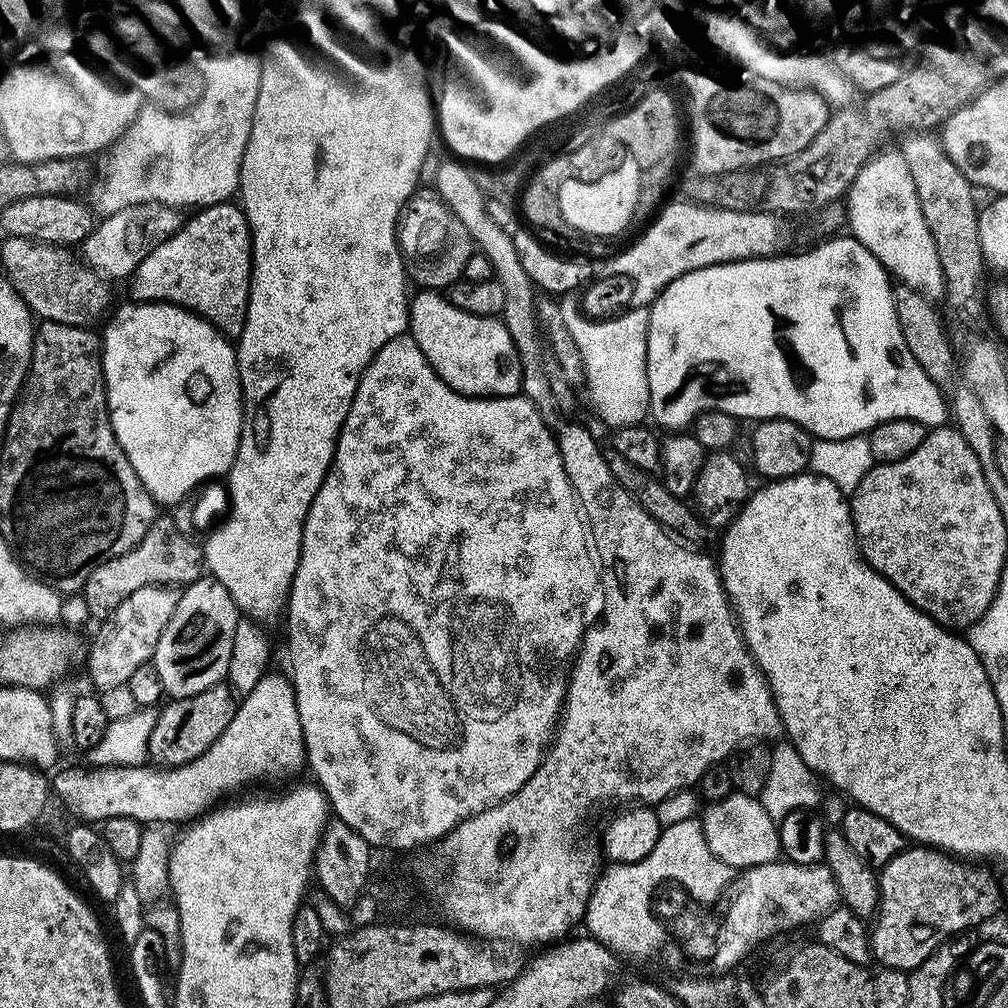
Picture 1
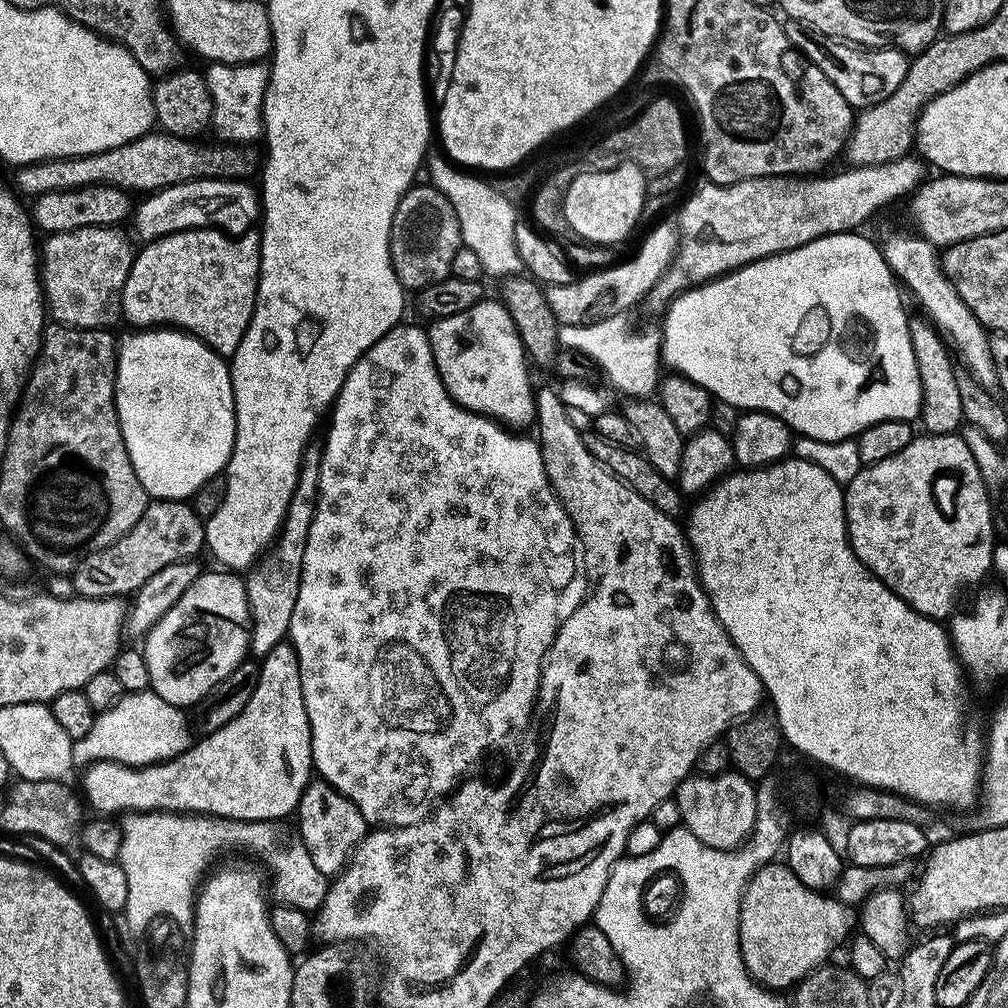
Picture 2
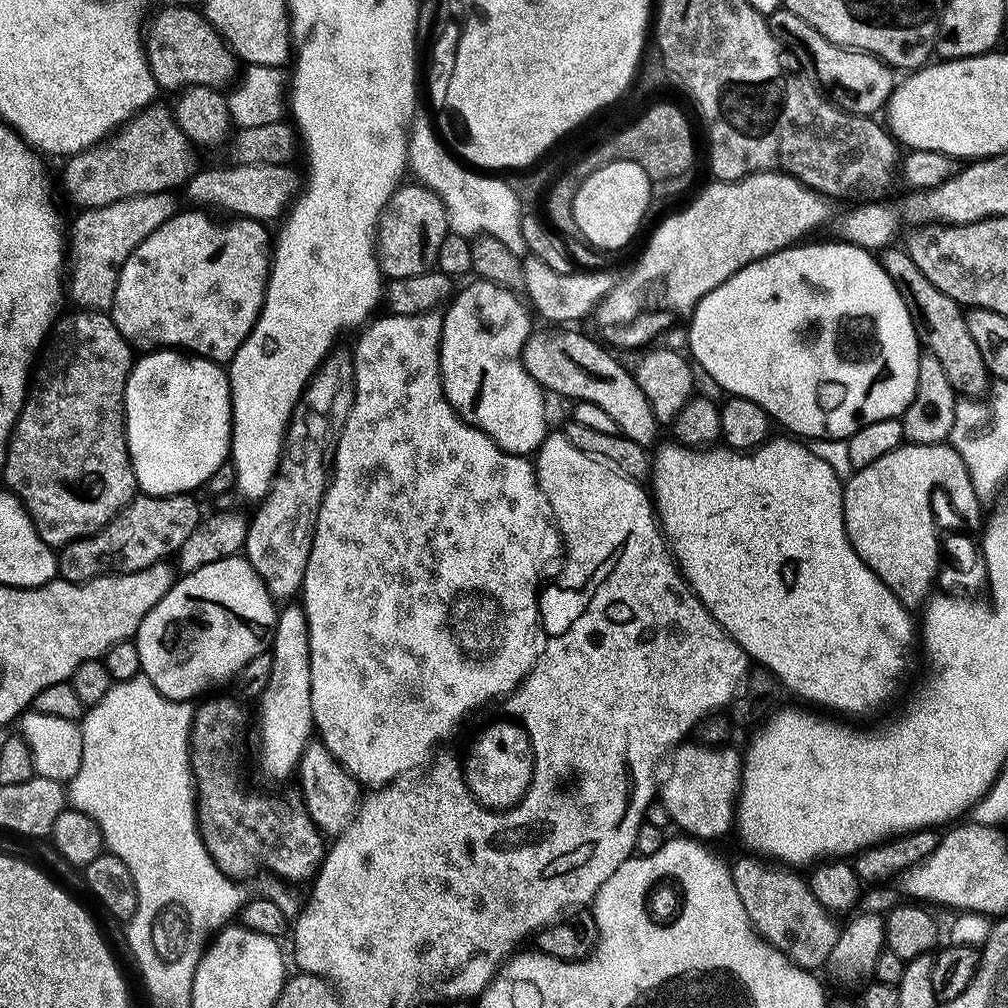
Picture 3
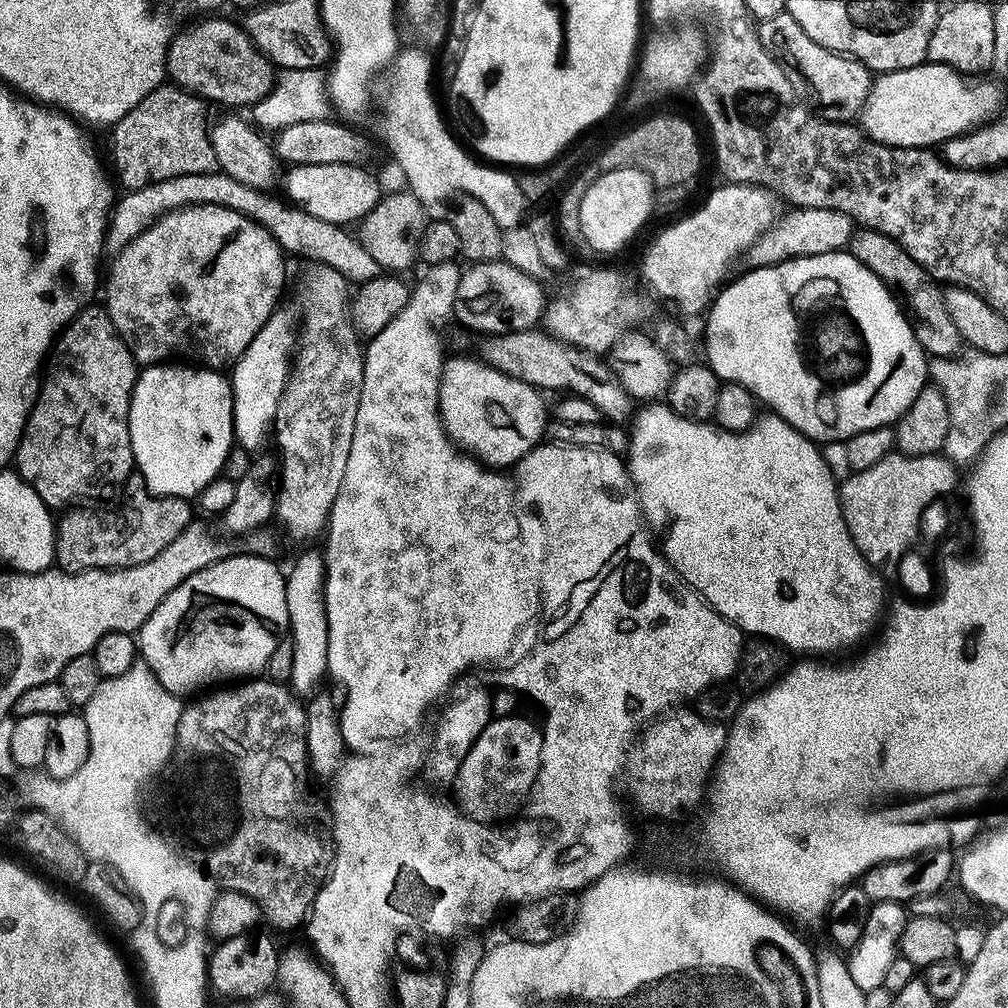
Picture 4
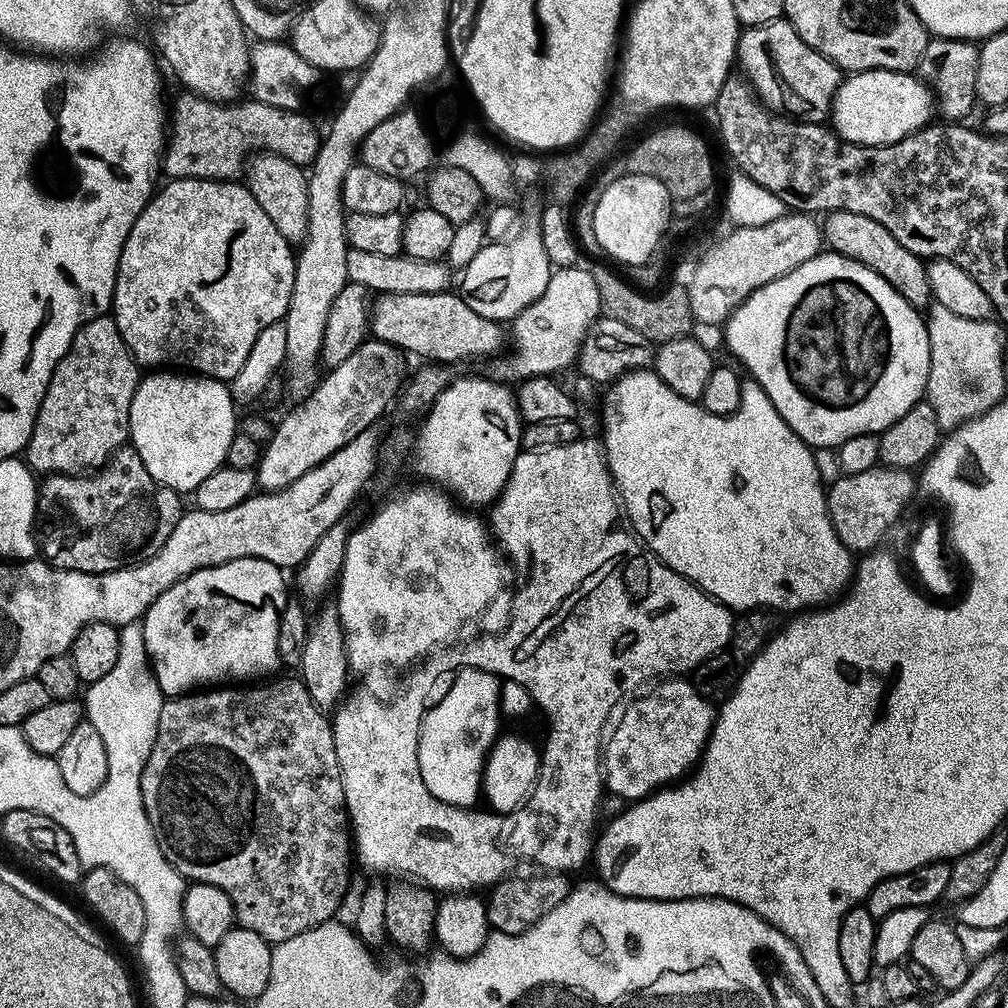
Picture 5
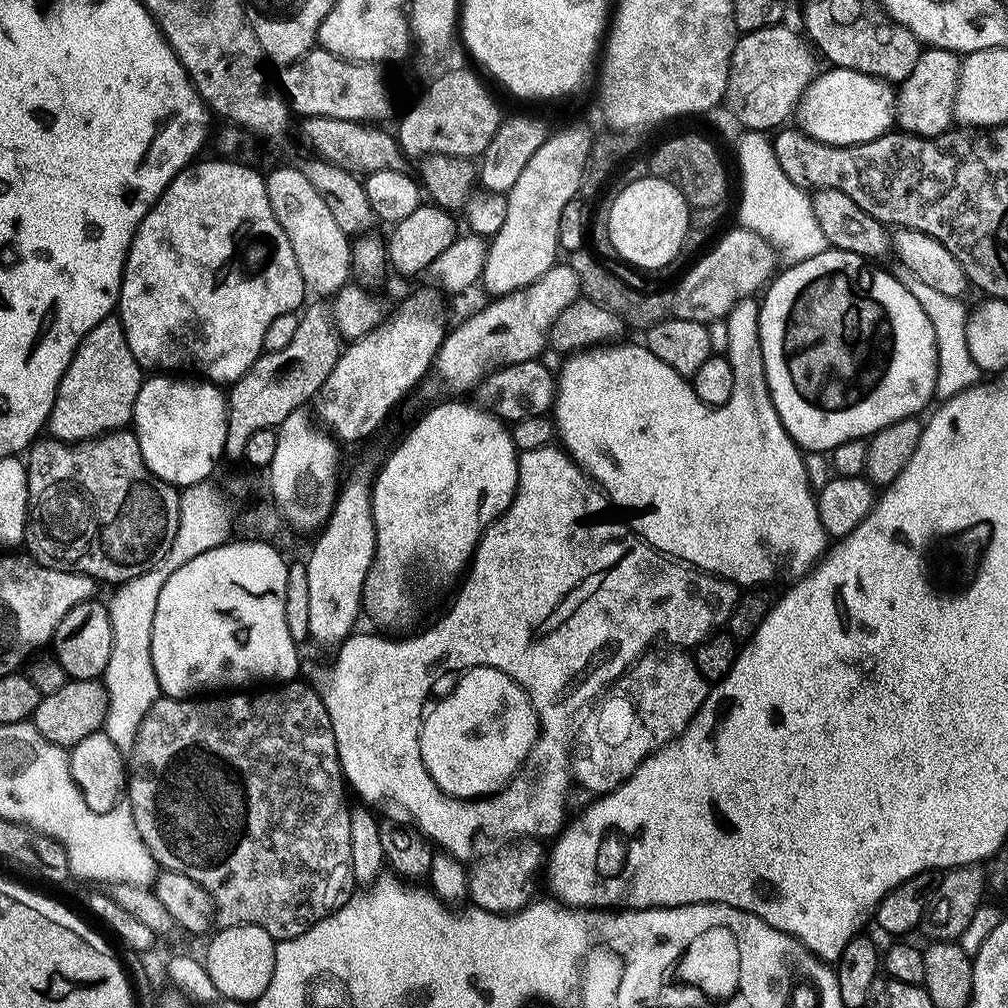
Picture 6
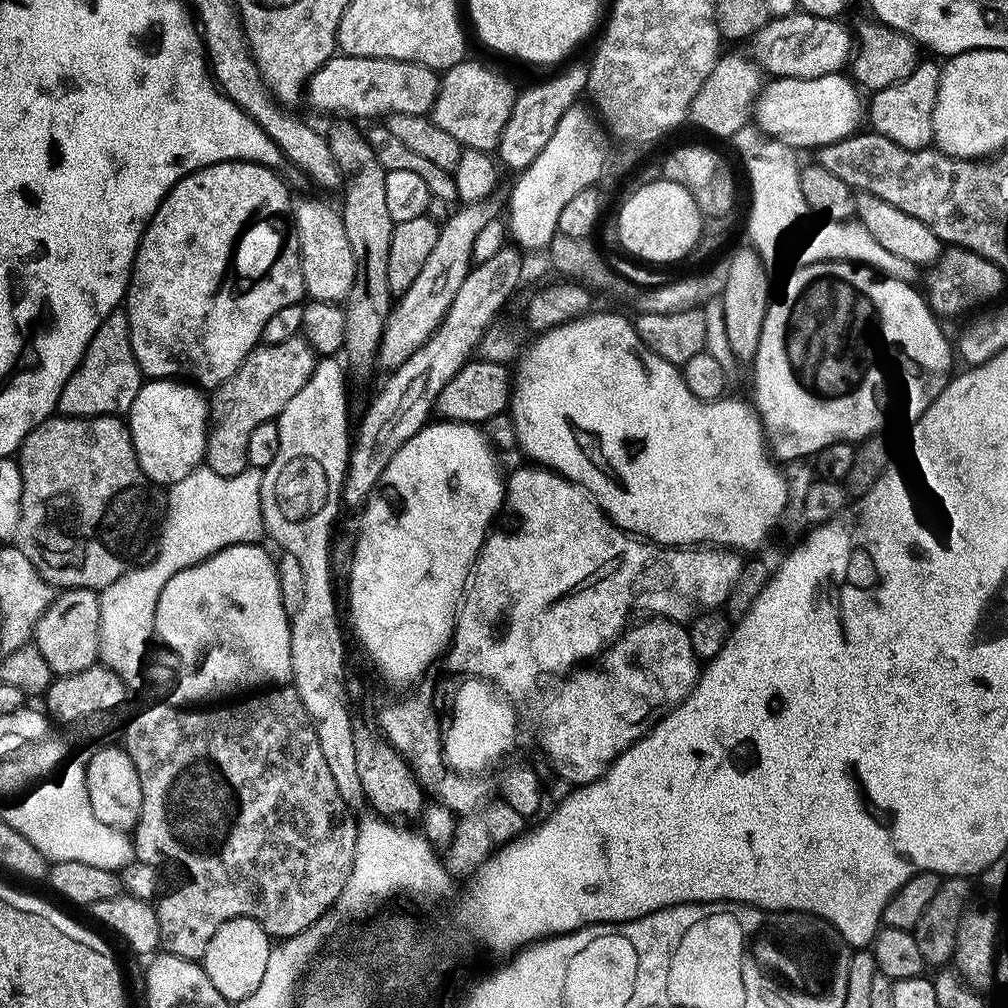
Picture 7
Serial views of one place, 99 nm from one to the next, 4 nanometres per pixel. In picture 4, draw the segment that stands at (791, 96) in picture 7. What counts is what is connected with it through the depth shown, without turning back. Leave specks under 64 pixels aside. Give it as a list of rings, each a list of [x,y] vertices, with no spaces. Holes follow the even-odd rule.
[[[925,62],[914,66],[913,68],[907,68],[906,70],[898,70],[897,72],[885,72],[877,75],[872,81],[872,89],[868,92],[868,97],[864,102],[864,111],[862,113],[862,127],[869,137],[873,140],[877,140],[880,144],[890,144],[893,148],[927,148],[929,146],[937,146],[936,144],[943,145],[945,142],[953,140],[955,136],[963,136],[965,132],[970,132],[974,128],[979,128],[981,124],[987,124],[993,116],[999,113],[1002,105],[1005,103],[1004,92],[999,88],[999,83],[991,84],[990,81],[984,80],[988,78],[980,78],[976,85],[972,85],[967,75],[958,73],[950,66],[945,64],[933,64],[931,62]]]

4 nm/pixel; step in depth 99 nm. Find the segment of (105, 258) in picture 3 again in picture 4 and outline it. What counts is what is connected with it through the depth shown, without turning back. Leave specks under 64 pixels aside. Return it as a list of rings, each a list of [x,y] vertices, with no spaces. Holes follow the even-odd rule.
[[[219,170],[206,174],[182,174],[165,181],[154,181],[140,189],[125,191],[113,203],[112,214],[108,218],[107,251],[112,254],[122,251],[127,244],[134,242],[134,238],[138,238],[138,234],[145,232],[152,223],[161,220],[167,212],[173,212],[176,208],[189,208],[192,204],[217,204],[261,224],[285,253],[313,256],[313,261],[332,267],[353,285],[365,284],[381,275],[382,269],[378,262],[374,262],[374,258],[366,254],[359,239],[353,233],[351,236],[347,227],[322,222],[322,218],[314,218],[314,214],[268,195],[272,194],[263,188],[246,186],[238,182],[238,178]]]

